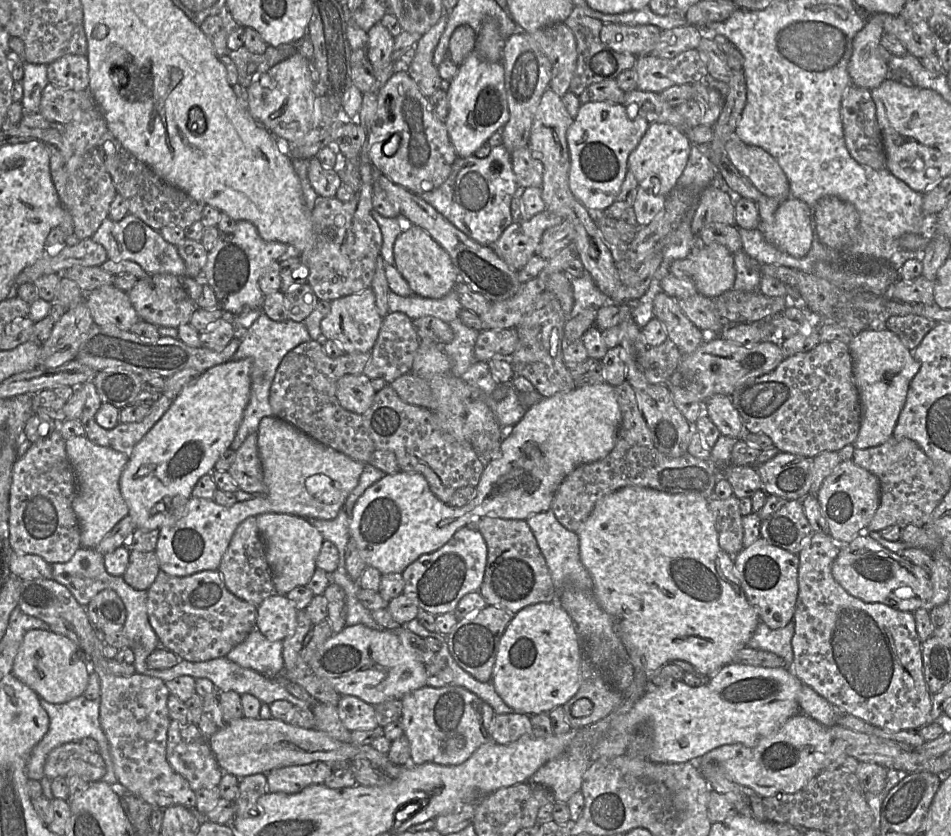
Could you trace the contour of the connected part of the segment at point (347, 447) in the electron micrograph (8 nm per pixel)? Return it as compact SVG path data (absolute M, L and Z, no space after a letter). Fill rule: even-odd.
M311 339L308 342L296 346L282 359L271 384L269 403L273 415L289 422L316 441L358 462L368 464L371 455L376 450L375 445L365 426L362 415L348 411L340 405L336 396L336 384L346 374L361 374L370 359L370 355L371 352L344 353L338 358L330 358L324 351L322 340Z

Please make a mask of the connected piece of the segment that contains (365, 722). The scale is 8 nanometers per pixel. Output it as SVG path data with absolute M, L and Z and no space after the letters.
M342 695L337 709L340 720L350 732L369 731L379 726L375 707L358 697Z

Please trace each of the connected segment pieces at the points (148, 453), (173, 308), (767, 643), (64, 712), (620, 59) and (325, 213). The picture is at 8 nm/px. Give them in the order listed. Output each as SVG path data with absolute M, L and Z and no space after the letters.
M245 358L241 360L230 360L225 363L216 365L205 372L189 385L185 386L179 395L173 400L169 409L159 419L159 421L147 432L147 434L136 444L128 463L119 480L120 492L128 506L128 515L134 522L135 529L154 530L159 529L164 525L173 525L187 512L187 504L191 498L191 493L197 481L205 474L211 474L214 470L215 463L219 457L228 449L235 437L235 434L241 424L245 408L250 399L251 380L250 370L252 367L252 360Z
M169 273L148 275L138 279L128 292L129 299L136 310L140 320L156 325L178 328L188 324L197 304L185 291L181 278Z
M792 620L784 628L772 630L764 622L760 621L748 647L769 651L782 657L786 662L786 668L795 675L793 668L794 653L792 638L795 632L794 621Z
M81 695L66 703L53 704L40 698L40 704L49 716L50 725L44 738L32 749L29 755L26 763L26 775L30 780L39 780L42 782L43 795L51 801L54 799L51 792L52 780L45 777L44 774L44 764L48 754L53 749L65 743L80 742L83 738L87 737L97 741L99 746L98 753L105 762L106 773L101 780L114 787L118 787L118 779L116 779L109 743L100 724L100 699L88 700L84 695Z
M574 6L568 18L564 23L572 30L577 44L577 64L570 83L570 91L580 96L589 85L611 80L624 70L633 68L636 63L637 56L631 53L617 52L607 47L600 39L600 31L603 22L597 18L588 16L583 8Z
M366 153L360 154L358 170L361 186L353 199L340 201L335 196L318 196L311 211L314 242L300 254L300 260L308 267L307 282L320 300L333 301L371 288L383 238L380 227L371 214L374 167Z

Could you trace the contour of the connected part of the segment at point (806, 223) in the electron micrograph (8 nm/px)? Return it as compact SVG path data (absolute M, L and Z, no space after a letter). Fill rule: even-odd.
M789 197L779 203L772 224L760 221L758 230L766 241L795 258L805 256L812 244L812 209L803 201Z

